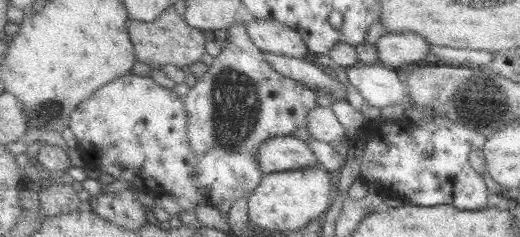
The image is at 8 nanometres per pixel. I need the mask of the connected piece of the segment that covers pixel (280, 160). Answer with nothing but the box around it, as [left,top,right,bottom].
[258,135,318,176]

